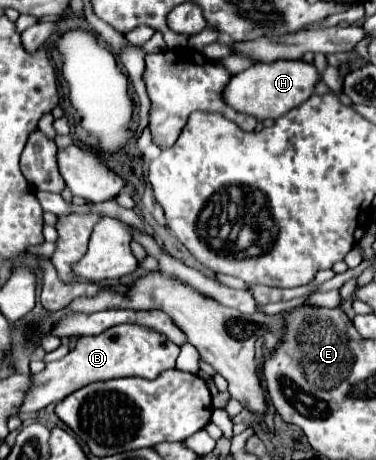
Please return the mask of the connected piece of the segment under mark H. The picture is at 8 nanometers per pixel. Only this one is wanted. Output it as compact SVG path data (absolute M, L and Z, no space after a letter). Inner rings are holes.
M276 60L270 64L256 64L232 76L230 84L224 88L224 100L232 108L250 114L256 120L264 120L264 118L276 120L288 110L304 104L314 94L314 88L320 82L320 78L322 76L316 70L316 66L302 60Z

